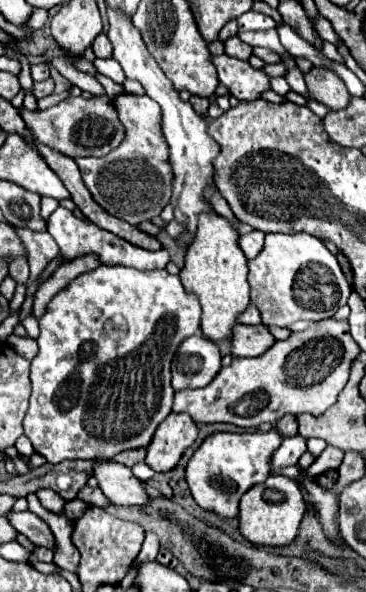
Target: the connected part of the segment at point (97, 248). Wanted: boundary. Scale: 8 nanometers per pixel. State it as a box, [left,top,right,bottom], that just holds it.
[48,206,170,270]

